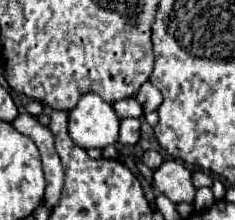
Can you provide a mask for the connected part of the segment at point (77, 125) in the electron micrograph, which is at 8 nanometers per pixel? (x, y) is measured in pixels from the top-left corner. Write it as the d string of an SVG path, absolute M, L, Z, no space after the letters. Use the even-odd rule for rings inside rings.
M85 94L73 110L69 110L69 136L83 150L105 148L117 144L119 118L111 104L97 94Z

